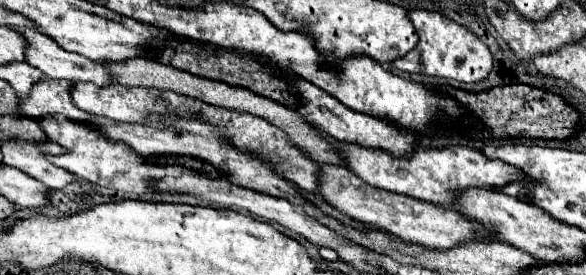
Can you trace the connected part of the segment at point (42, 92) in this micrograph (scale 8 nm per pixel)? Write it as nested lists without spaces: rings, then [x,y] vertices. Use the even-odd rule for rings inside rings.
[[[44,79],[40,83],[36,83],[36,87],[32,87],[30,95],[26,101],[22,101],[20,109],[24,115],[34,117],[34,119],[44,119],[48,115],[68,115],[80,121],[90,121],[92,115],[78,109],[72,103],[70,91],[74,87],[74,81],[58,81],[58,79]]]

